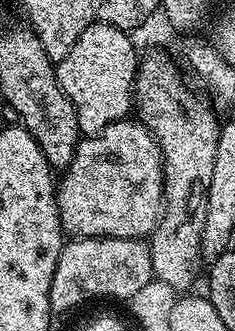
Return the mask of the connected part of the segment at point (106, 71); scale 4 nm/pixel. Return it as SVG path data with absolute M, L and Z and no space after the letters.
M92 24L79 34L75 46L67 50L65 57L56 61L57 81L63 94L71 98L85 136L94 136L116 120L126 119L134 107L139 55L129 36L132 35L123 28Z

